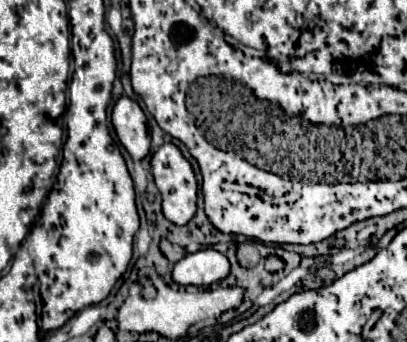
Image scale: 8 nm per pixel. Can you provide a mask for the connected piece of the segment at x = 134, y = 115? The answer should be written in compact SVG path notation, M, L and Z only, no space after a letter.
M122 95L112 109L112 125L120 143L126 147L130 157L138 163L150 151L146 115L140 109L140 105L128 95Z

